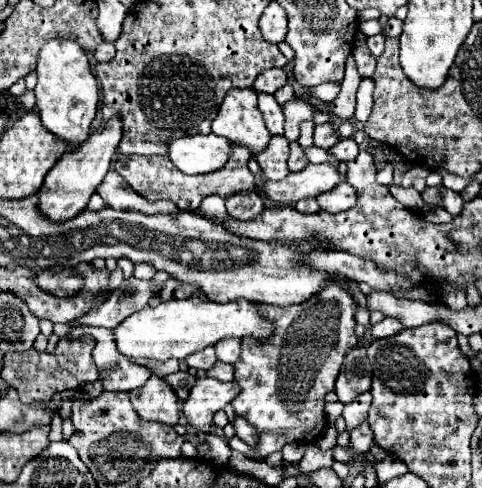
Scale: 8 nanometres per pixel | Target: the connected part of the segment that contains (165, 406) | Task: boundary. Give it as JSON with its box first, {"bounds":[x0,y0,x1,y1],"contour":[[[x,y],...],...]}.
{"bounds":[129,374,179,426],"contour":[[[153,374],[141,386],[129,392],[133,410],[143,420],[155,420],[169,426],[179,422],[179,400],[175,398],[173,388],[167,384],[165,378]]]}

